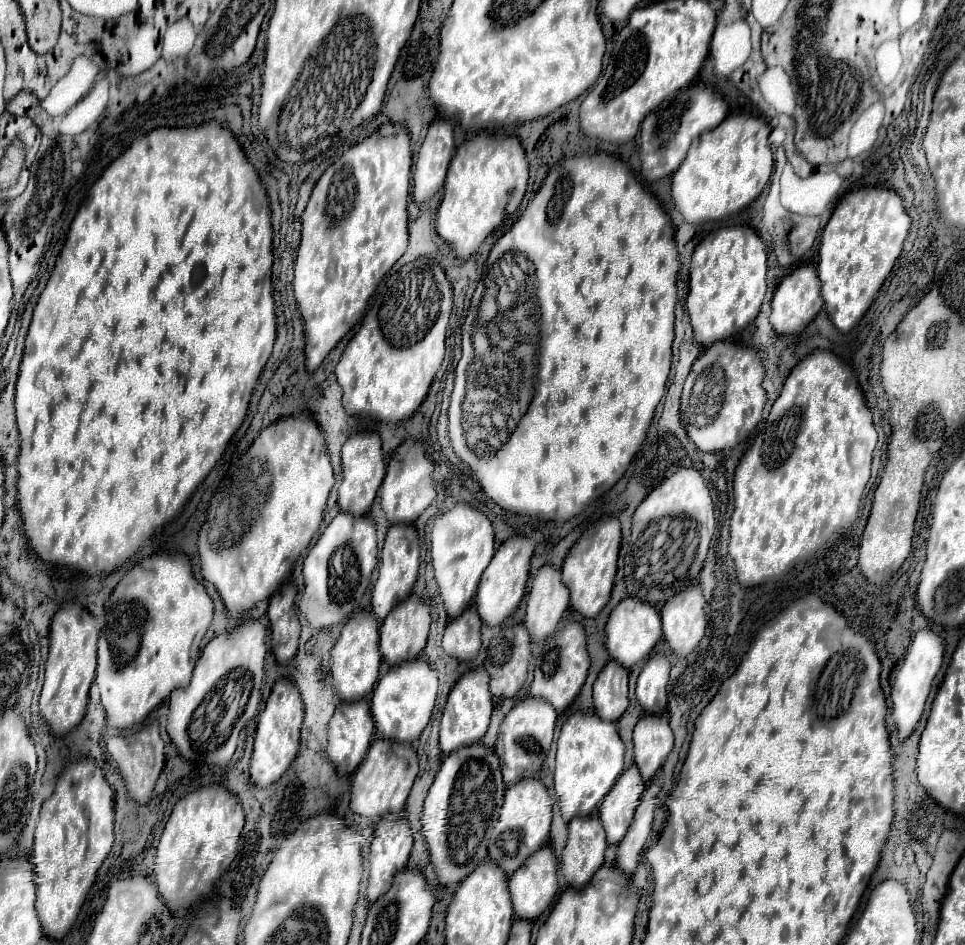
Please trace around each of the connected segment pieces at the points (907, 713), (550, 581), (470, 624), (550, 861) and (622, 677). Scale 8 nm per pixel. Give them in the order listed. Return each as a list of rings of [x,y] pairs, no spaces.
[[[921,629],[913,637],[913,641],[905,653],[903,665],[891,685],[891,701],[895,701],[895,719],[893,721],[899,729],[899,739],[907,739],[913,733],[913,729],[917,727],[917,723],[923,715],[923,707],[929,697],[933,679],[935,679],[937,671],[941,669],[943,651],[945,651],[945,639],[931,629]]]
[[[543,565],[531,585],[525,613],[525,627],[531,639],[541,641],[549,637],[561,615],[569,607],[569,591],[561,581],[561,571],[553,565]]]
[[[469,605],[459,617],[451,619],[445,635],[443,635],[443,649],[447,655],[459,661],[471,661],[477,657],[481,647],[481,617],[475,605]]]
[[[551,845],[535,851],[509,877],[513,911],[521,919],[539,917],[551,905],[557,889],[557,857]]]
[[[609,661],[593,683],[593,707],[601,719],[617,721],[627,709],[627,675],[625,667]]]

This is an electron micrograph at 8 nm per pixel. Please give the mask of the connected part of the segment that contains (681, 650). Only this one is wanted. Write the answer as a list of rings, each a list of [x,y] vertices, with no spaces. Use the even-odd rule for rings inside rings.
[[[691,585],[669,599],[661,609],[663,637],[671,651],[687,657],[703,639],[705,619],[705,597],[699,585]]]

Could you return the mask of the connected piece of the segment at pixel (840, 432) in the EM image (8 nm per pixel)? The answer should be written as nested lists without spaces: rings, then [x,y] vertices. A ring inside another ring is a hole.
[[[813,351],[809,353],[799,365],[793,367],[793,371],[789,373],[789,377],[785,379],[783,383],[783,389],[781,389],[781,395],[777,397],[777,401],[773,403],[771,411],[769,411],[769,417],[765,419],[765,425],[763,429],[759,431],[759,435],[755,437],[753,445],[745,451],[745,455],[741,457],[739,461],[739,471],[735,469],[735,477],[733,477],[733,495],[735,495],[735,511],[733,511],[733,517],[731,517],[731,537],[729,537],[729,555],[733,557],[735,561],[735,573],[737,573],[737,581],[739,585],[745,585],[751,583],[753,587],[755,585],[761,585],[765,581],[769,581],[773,575],[779,575],[783,573],[789,563],[793,563],[795,559],[803,557],[803,555],[809,555],[813,551],[817,551],[839,527],[847,525],[847,523],[853,523],[857,519],[857,511],[859,511],[859,501],[861,501],[861,495],[863,495],[863,489],[871,477],[871,459],[873,459],[873,449],[877,445],[877,431],[873,427],[873,421],[871,421],[871,411],[867,407],[867,401],[863,397],[863,391],[859,389],[857,385],[857,379],[851,371],[851,367],[847,363],[843,363],[835,353],[831,351]]]

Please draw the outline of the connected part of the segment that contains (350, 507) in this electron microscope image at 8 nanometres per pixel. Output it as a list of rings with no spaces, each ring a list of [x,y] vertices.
[[[355,433],[343,443],[343,481],[339,485],[339,509],[353,515],[365,515],[377,495],[377,489],[385,477],[385,459],[381,451],[381,439],[377,433]]]

